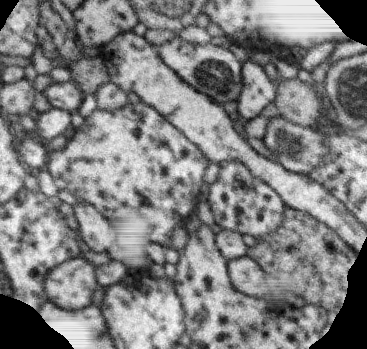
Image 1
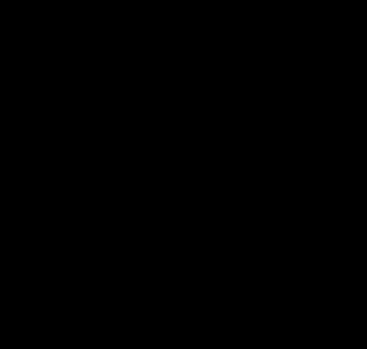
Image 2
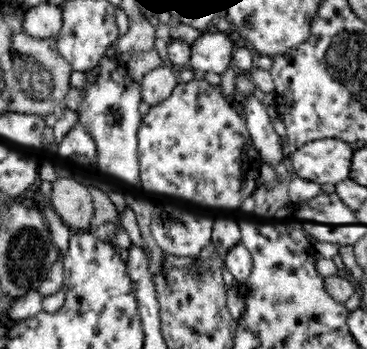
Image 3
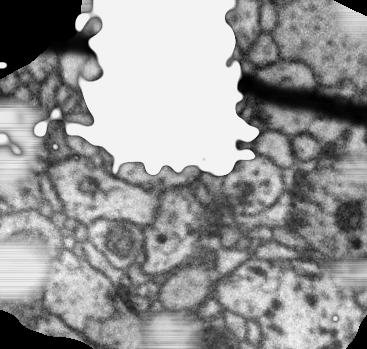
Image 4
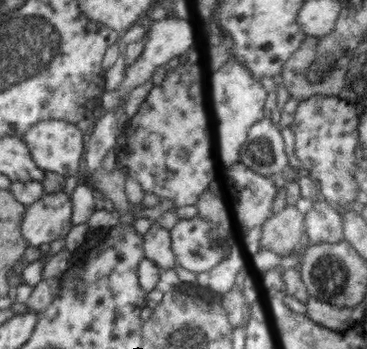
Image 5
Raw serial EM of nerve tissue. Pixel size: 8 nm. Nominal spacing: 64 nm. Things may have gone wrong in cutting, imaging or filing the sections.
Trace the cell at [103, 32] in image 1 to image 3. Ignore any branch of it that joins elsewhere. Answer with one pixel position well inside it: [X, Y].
[90, 27]

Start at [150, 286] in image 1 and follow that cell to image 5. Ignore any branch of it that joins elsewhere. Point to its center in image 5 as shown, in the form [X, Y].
[50, 219]

